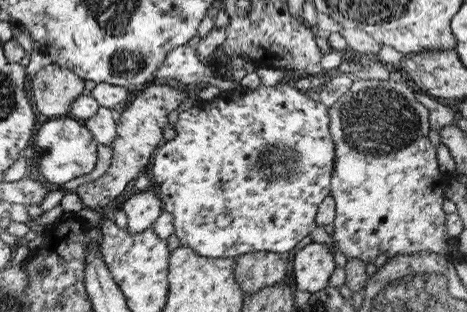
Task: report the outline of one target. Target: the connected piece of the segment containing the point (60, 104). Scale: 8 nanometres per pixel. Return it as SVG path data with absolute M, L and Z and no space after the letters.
M53 62L30 77L30 95L36 111L51 117L68 117L70 105L84 91L83 79Z

